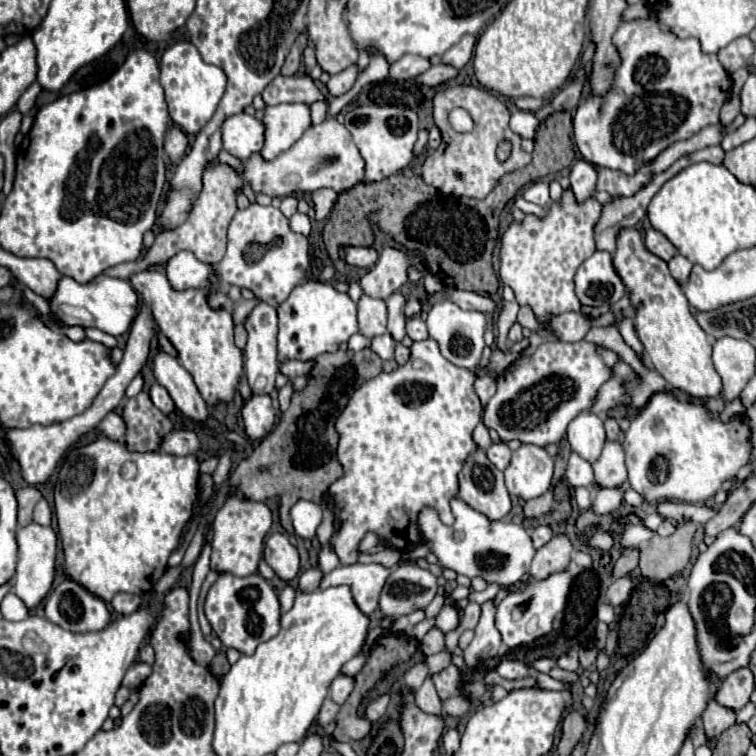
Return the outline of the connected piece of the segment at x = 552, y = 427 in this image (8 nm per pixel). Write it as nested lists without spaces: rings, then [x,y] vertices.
[[[586,340],[566,344],[566,342],[546,342],[538,346],[534,356],[524,358],[520,366],[508,374],[502,376],[502,382],[498,382],[496,394],[488,400],[484,406],[484,426],[488,430],[496,430],[502,442],[510,440],[520,440],[520,442],[530,442],[538,446],[546,444],[558,444],[564,434],[566,426],[584,410],[588,410],[596,398],[596,390],[612,376],[612,364],[618,360],[618,354],[600,346],[594,346]]]

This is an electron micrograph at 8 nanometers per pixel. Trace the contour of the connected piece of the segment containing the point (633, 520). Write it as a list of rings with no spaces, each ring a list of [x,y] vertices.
[[[626,514],[626,516],[620,516],[618,522],[622,524],[622,540],[620,540],[620,546],[622,550],[628,550],[628,548],[640,548],[644,542],[648,542],[654,532],[648,530],[642,522],[640,516],[636,514]]]

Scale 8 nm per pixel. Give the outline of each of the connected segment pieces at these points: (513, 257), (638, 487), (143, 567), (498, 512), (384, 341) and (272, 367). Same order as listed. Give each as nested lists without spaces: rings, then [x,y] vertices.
[[[568,188],[562,192],[560,202],[550,202],[546,216],[526,214],[522,222],[512,224],[500,238],[500,280],[514,290],[520,306],[530,306],[538,320],[550,314],[562,314],[568,310],[580,312],[580,300],[574,292],[574,274],[578,266],[594,254],[594,226],[600,220],[602,204],[590,196],[584,202],[574,198]]]
[[[658,392],[630,422],[624,436],[624,458],[630,486],[648,504],[662,500],[706,502],[750,458],[750,426],[744,418],[730,424],[714,420],[702,404],[678,402],[672,394]]]
[[[98,436],[92,444],[74,448],[62,462],[54,488],[58,534],[66,558],[66,574],[88,592],[110,602],[118,592],[144,594],[166,572],[168,556],[178,548],[182,530],[192,518],[198,496],[198,460],[194,456],[172,456],[164,452],[130,452],[122,442]]]
[[[476,448],[458,474],[458,496],[492,520],[502,520],[510,510],[510,494],[504,486],[504,474],[492,466],[482,448]]]
[[[384,334],[384,336],[372,340],[372,350],[374,350],[382,360],[390,360],[394,358],[395,346],[396,341],[390,334]]]
[[[262,302],[246,318],[248,344],[244,348],[244,370],[252,394],[270,394],[278,374],[278,316],[276,308]]]

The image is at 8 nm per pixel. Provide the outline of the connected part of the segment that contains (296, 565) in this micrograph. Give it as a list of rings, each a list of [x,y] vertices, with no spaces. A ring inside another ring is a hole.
[[[272,534],[264,546],[264,560],[276,572],[278,578],[290,582],[300,570],[300,556],[296,546],[290,544],[286,534]]]

